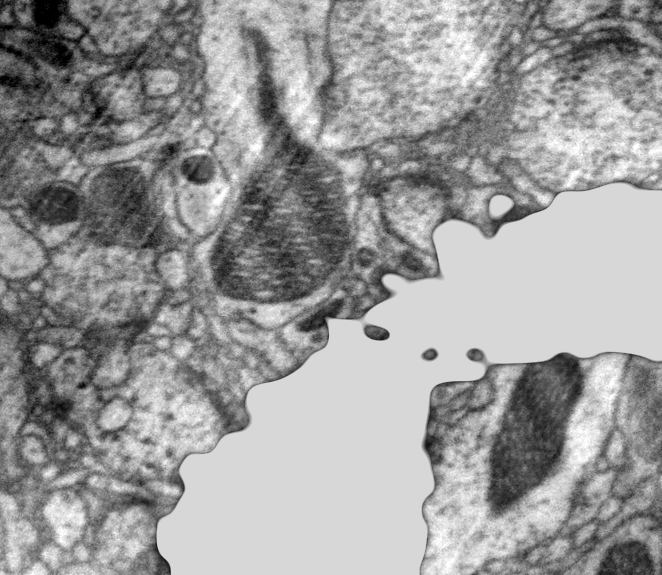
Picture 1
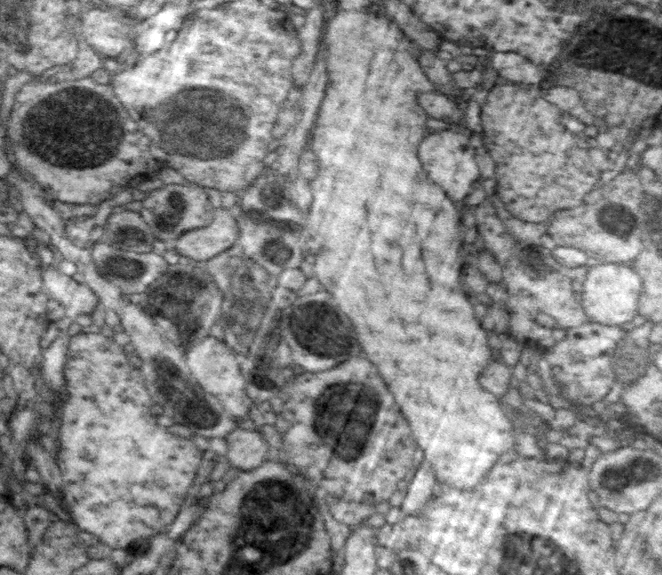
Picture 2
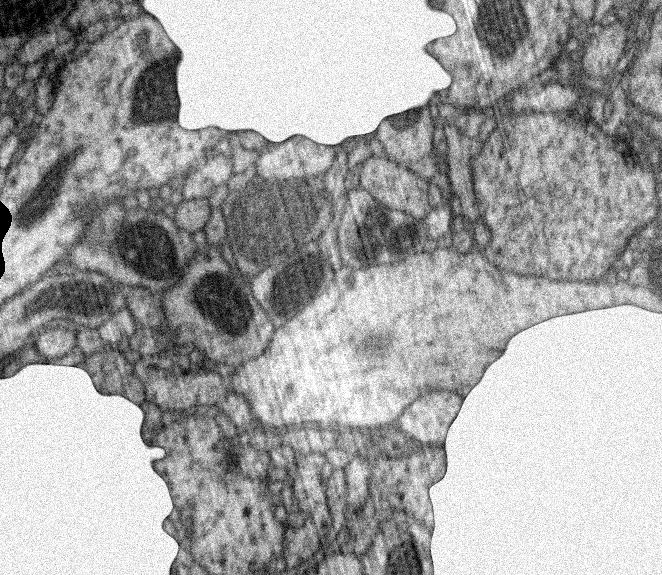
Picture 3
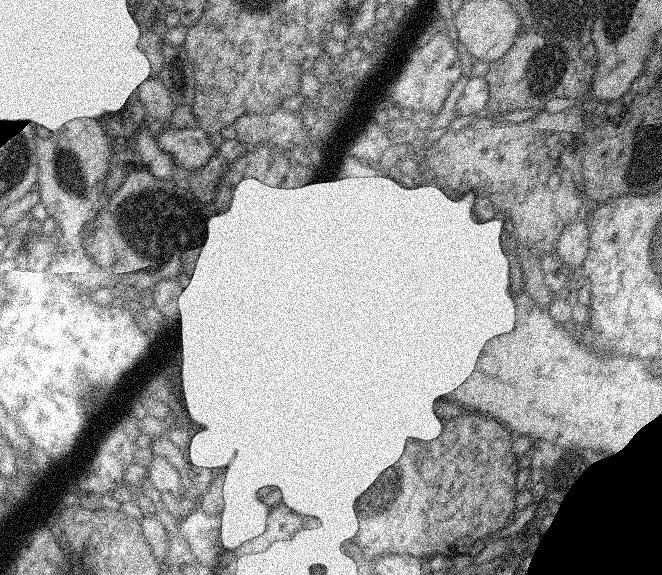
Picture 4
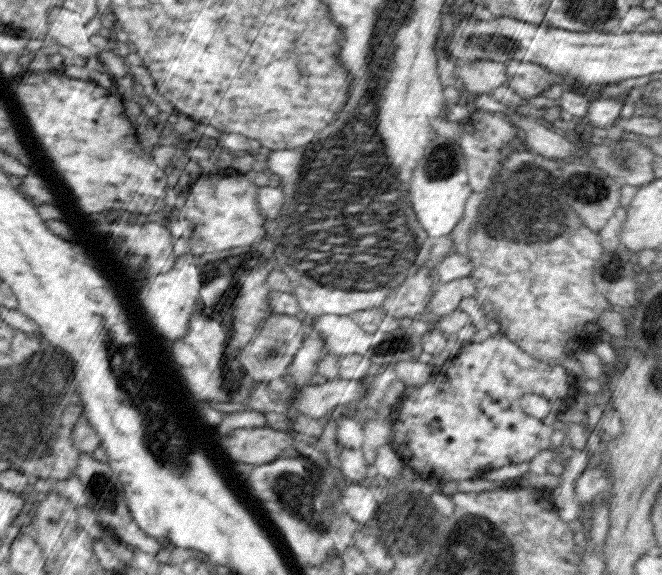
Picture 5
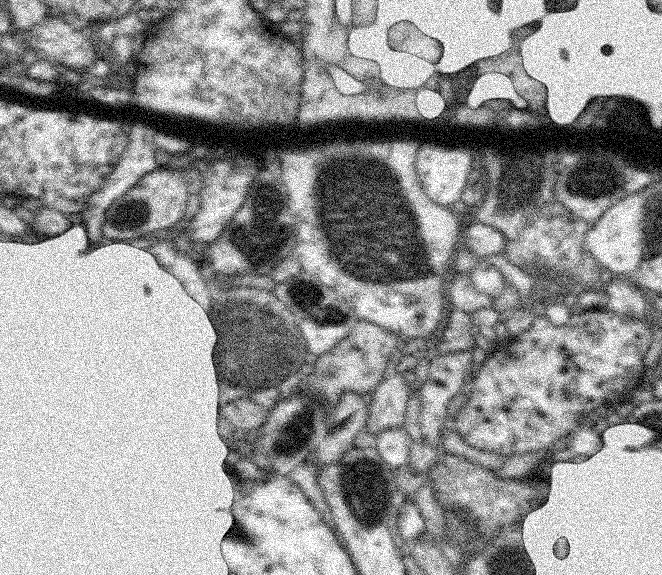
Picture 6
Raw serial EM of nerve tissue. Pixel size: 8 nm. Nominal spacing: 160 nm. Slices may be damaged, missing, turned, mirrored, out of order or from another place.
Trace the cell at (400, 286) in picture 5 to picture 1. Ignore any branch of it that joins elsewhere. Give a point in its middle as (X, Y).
(264, 343)

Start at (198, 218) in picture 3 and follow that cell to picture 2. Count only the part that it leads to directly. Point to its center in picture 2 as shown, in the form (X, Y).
(247, 450)

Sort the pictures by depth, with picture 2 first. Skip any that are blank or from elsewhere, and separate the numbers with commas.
2, 4, 3, 6, 1, 5

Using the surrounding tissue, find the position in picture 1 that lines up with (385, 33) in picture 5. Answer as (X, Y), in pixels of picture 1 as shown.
(263, 45)

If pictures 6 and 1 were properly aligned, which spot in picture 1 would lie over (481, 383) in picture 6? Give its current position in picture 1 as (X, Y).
(202, 413)

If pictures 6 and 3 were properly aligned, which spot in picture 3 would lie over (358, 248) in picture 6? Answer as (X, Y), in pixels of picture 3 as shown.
(350, 332)

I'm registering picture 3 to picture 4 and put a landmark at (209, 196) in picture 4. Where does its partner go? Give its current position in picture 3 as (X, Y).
(136, 289)

